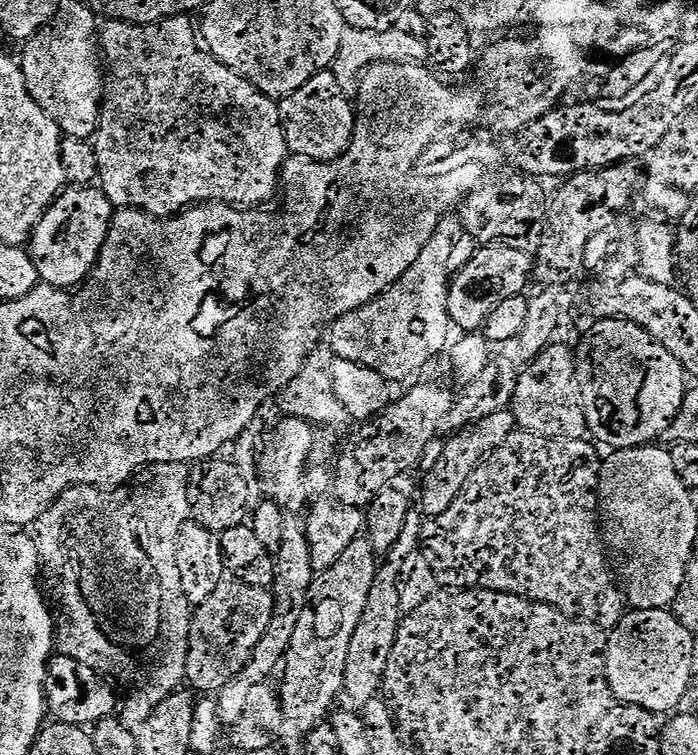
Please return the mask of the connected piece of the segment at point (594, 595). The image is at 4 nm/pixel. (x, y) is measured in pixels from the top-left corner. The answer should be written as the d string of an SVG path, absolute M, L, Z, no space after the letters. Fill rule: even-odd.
M517 430L517 431L515 431L515 432L513 432L513 434L512 434L512 436L511 436L511 437L510 437L510 438L509 438L509 440L507 440L507 442L505 442L505 443L504 443L504 444L503 444L503 445L502 445L502 446L498 446L498 450L494 450L494 451L493 451L493 452L491 452L491 453L490 453L490 454L486 454L486 455L485 455L485 456L484 456L484 457L483 457L483 458L481 458L481 460L480 460L480 461L479 461L479 462L478 462L478 466L474 466L474 470L470 470L470 478L466 478L466 482L465 482L465 483L464 483L464 485L463 485L463 486L462 486L462 490L458 490L458 494L457 494L457 495L456 495L456 498L455 498L455 500L451 500L451 501L450 501L450 502L449 502L449 504L447 504L447 506L446 506L446 507L444 507L444 509L443 509L443 510L441 510L441 512L436 512L436 513L434 513L434 515L433 515L433 516L429 516L429 517L427 517L427 519L425 519L425 520L424 520L424 521L423 521L423 522L424 522L424 523L425 523L425 524L424 524L424 548L422 548L422 552L423 552L423 555L425 555L425 556L427 556L427 558L428 558L428 561L429 561L429 562L430 562L430 566L431 566L431 567L432 567L432 568L433 568L433 570L434 570L434 574L435 574L435 575L436 575L436 576L437 576L437 578L438 578L438 580L439 580L439 583L440 583L440 584L441 584L441 585L444 585L444 586L467 586L467 585L469 585L469 584L485 584L485 586L486 586L486 587L487 587L487 588L512 588L512 589L514 589L514 590L515 590L515 592L525 592L525 594L527 594L527 595L528 595L528 596L537 596L537 597L538 597L538 599L540 599L540 600L549 600L549 601L550 601L550 602L554 602L554 603L555 603L555 604L560 604L560 605L561 605L561 606L562 606L562 607L563 607L563 608L569 608L569 610L571 610L571 611L572 611L572 612L579 612L579 613L581 613L581 614L583 614L583 615L586 615L586 616L590 616L590 617L593 617L593 618L595 618L595 619L597 619L597 620L599 620L599 621L601 621L601 622L615 622L615 621L617 621L617 620L619 620L619 619L620 619L620 617L621 617L621 616L623 616L623 615L624 615L624 613L625 613L625 611L626 611L626 605L625 605L625 603L624 603L624 601L623 601L623 600L621 600L621 598L620 598L620 589L619 589L619 587L618 587L618 585L617 585L617 583L616 583L616 581L615 581L615 579L614 579L614 576L613 576L613 573L612 573L612 572L611 572L611 571L610 571L610 564L609 564L609 561L608 561L608 564L607 564L607 562L606 562L606 561L604 561L604 544L605 544L605 548L606 548L606 536L605 536L605 533L604 533L604 532L603 532L603 531L602 531L602 505L601 505L601 503L600 503L600 466L601 466L601 463L602 463L602 460L601 460L601 457L600 457L600 456L599 456L599 455L598 455L598 456L597 456L597 457L596 457L596 452L595 452L595 450L594 450L594 449L592 449L592 448L591 448L591 446L590 446L590 445L588 445L588 444L584 444L584 443L588 443L588 442L581 442L581 441L580 441L580 440L560 440L560 439L558 439L558 437L556 437L556 436L543 436L543 435L542 435L542 434L538 434L538 433L537 433L537 432L529 432L529 431L527 431L527 430Z

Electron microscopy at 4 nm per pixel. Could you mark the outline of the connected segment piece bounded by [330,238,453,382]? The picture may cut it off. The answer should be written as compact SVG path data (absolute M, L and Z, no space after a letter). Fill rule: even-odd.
M439 238L426 254L402 278L398 287L391 288L378 303L361 316L349 320L331 333L332 352L345 365L369 368L387 380L415 381L431 360L449 343L450 325L444 312L444 289L449 287L448 272L452 267L452 244Z

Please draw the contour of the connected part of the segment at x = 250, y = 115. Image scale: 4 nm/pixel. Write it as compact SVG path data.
M183 19L155 20L149 24L133 25L110 20L101 25L98 28L98 48L99 51L100 48L104 51L104 60L108 63L108 84L112 87L112 93L103 97L100 122L94 133L94 147L98 179L117 201L143 204L153 210L168 210L189 198L200 198L208 193L219 194L224 198L260 198L265 195L263 192L267 188L269 191L276 184L280 166L286 159L286 141L280 121L280 109L273 97L262 95L238 73L231 72L225 64L219 64L211 56L197 50L190 39L189 25Z

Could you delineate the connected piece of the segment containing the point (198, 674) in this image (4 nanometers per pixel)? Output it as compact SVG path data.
M231 578L221 579L220 583L202 598L200 604L191 609L188 617L188 670L187 679L201 689L228 687L246 666L250 666L250 658L254 658L254 650L258 650L258 642L262 642L262 634L266 634L266 622L270 622L271 591L262 584L247 584Z

